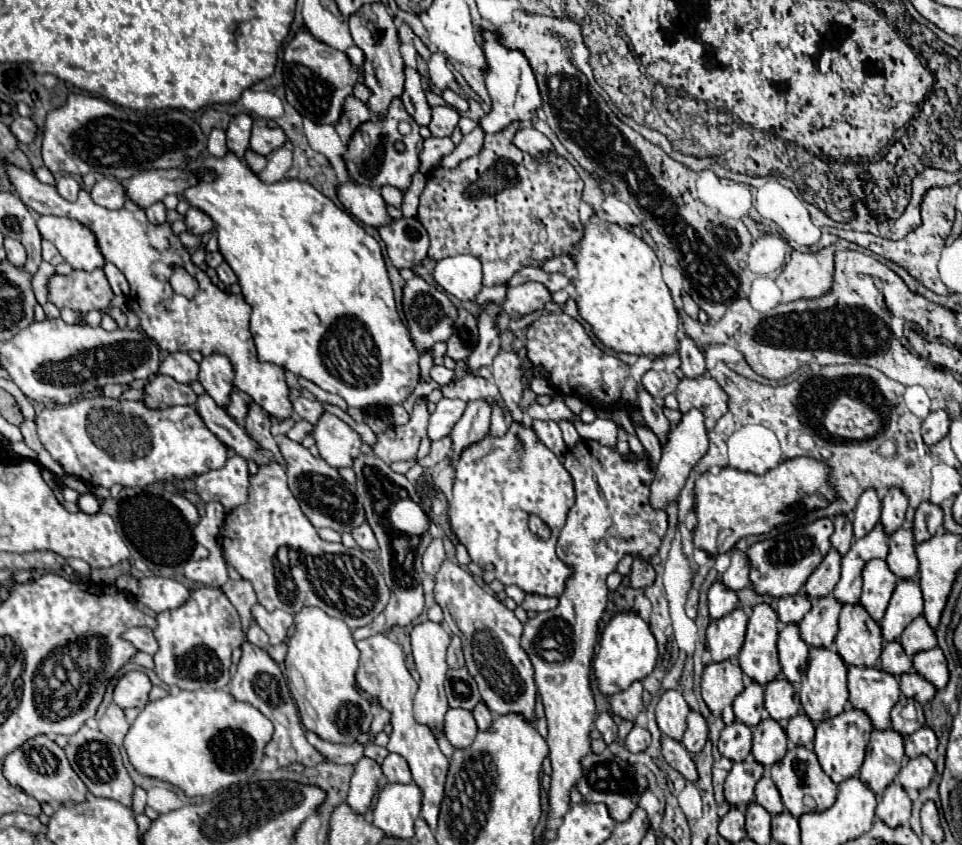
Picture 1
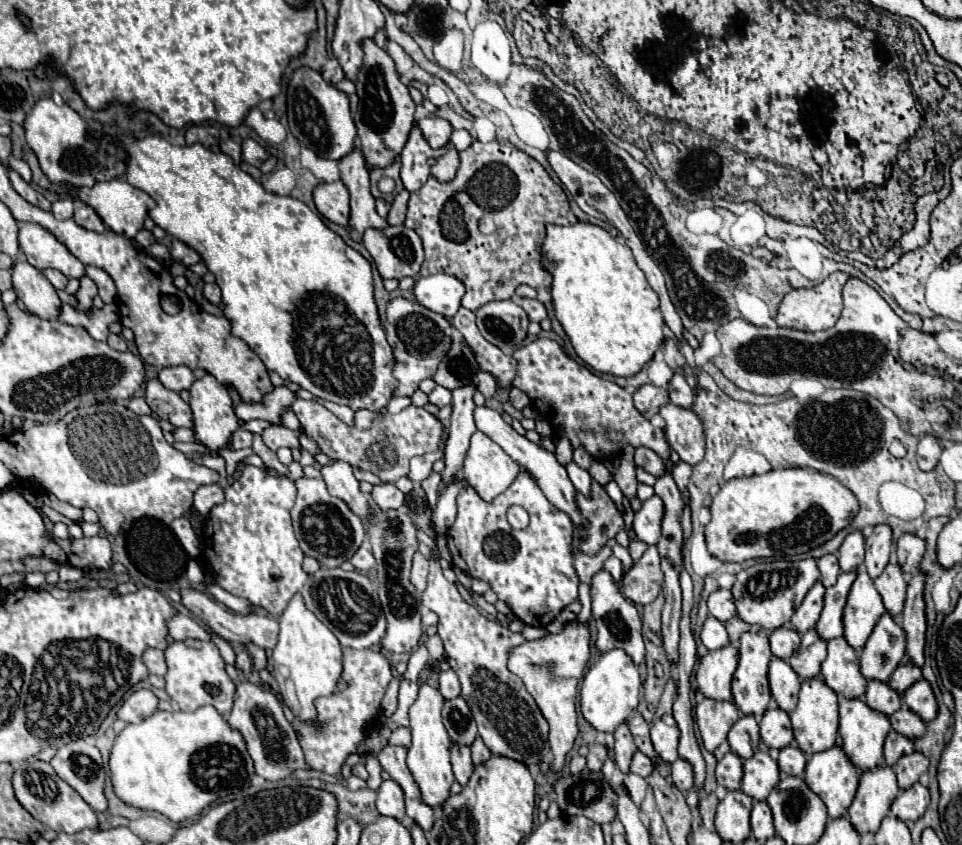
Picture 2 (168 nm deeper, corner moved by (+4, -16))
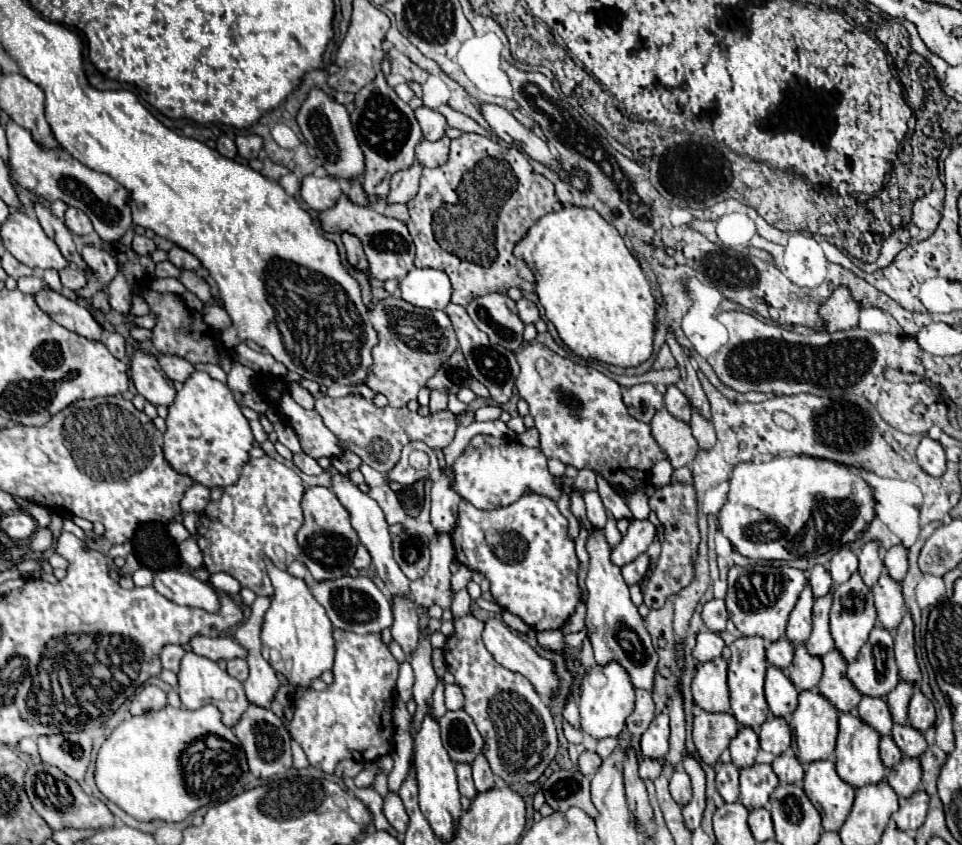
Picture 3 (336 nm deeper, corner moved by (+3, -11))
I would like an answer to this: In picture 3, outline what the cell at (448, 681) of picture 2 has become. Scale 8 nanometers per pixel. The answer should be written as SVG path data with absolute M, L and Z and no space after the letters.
M446 685L446 709L458 711L464 707L464 695L458 685Z

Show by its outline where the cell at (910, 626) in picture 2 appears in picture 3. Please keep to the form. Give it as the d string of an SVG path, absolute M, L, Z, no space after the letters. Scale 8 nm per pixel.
M910 613L904 615L898 633L894 637L894 653L896 653L896 665L900 671L900 679L912 683L914 687L920 683L920 667L914 653L914 623Z

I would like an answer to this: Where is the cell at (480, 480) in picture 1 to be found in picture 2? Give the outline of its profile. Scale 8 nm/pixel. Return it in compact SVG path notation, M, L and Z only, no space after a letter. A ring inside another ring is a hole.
M519 470L511 488L493 502L485 502L471 486L465 486L457 496L457 518L451 526L453 564L471 578L487 582L497 598L507 602L513 614L525 624L545 626L567 604L577 600L579 578L569 550L571 538L571 518L543 496L527 470ZM513 504L519 504L529 512L531 524L527 530L513 530L509 526L507 508Z

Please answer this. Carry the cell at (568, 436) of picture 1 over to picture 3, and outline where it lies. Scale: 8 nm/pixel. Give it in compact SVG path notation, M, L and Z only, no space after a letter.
M590 491L590 493L584 493L584 503L586 503L586 517L588 517L588 523L592 523L594 529L604 529L606 525L606 509L598 497L596 491Z

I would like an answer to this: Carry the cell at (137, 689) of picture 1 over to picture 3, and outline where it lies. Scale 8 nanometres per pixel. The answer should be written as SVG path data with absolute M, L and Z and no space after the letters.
M144 685L132 699L130 703L130 713L132 715L142 715L150 709L162 709L166 705L166 693L160 687L154 685Z

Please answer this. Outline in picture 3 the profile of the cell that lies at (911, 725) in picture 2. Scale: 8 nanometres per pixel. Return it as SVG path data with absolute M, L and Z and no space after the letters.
M894 725L892 739L900 747L904 757L920 757L928 747L922 733L912 729L910 725Z

